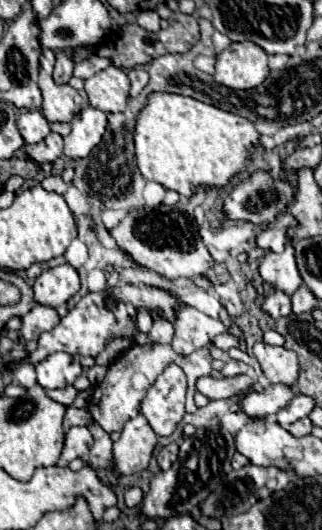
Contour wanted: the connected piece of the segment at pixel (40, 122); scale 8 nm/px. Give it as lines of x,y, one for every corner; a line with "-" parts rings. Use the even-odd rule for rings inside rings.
34,110
34,112
20,114
18,130
20,130
22,138
26,140
26,144
36,144
36,142
44,140
44,136
50,134
50,124
48,124
48,120
44,120
44,116
38,110

